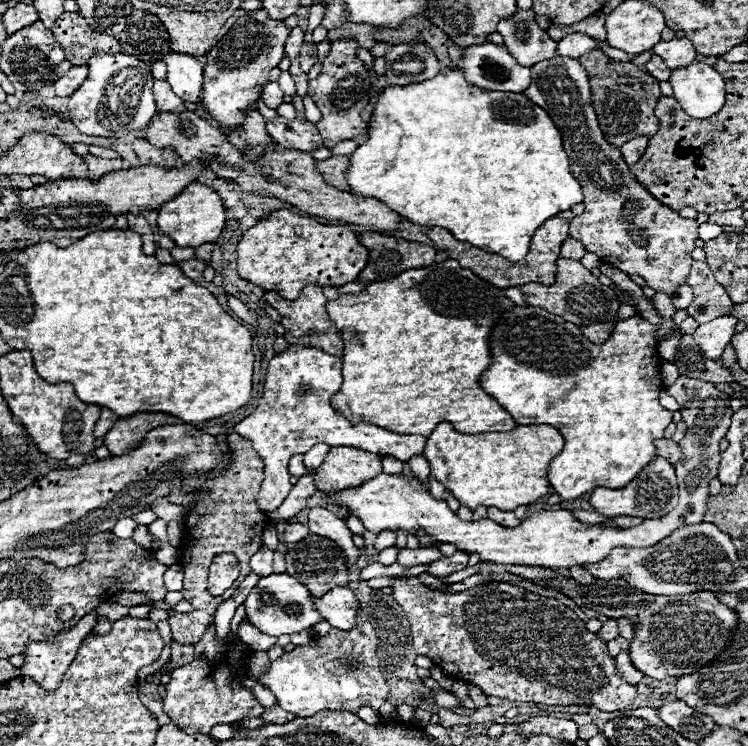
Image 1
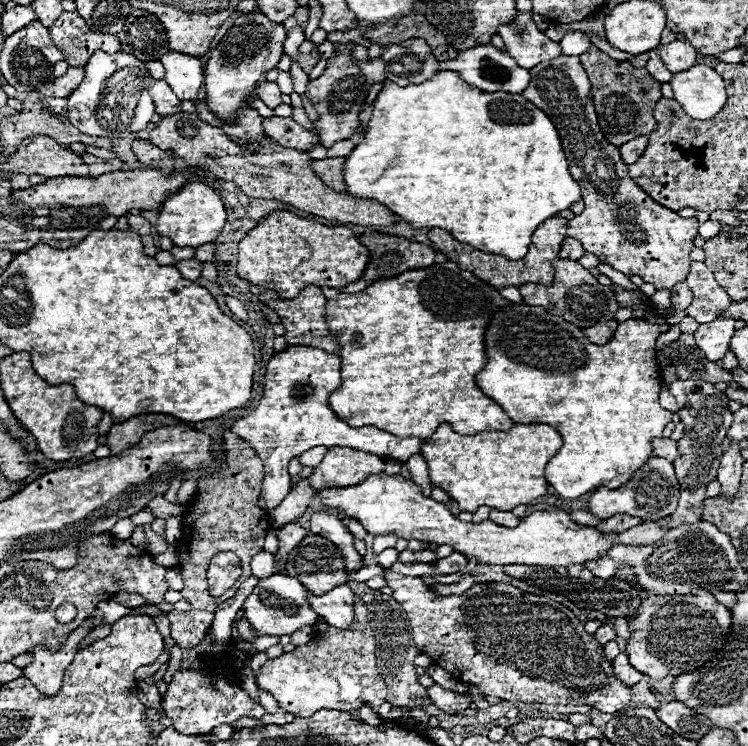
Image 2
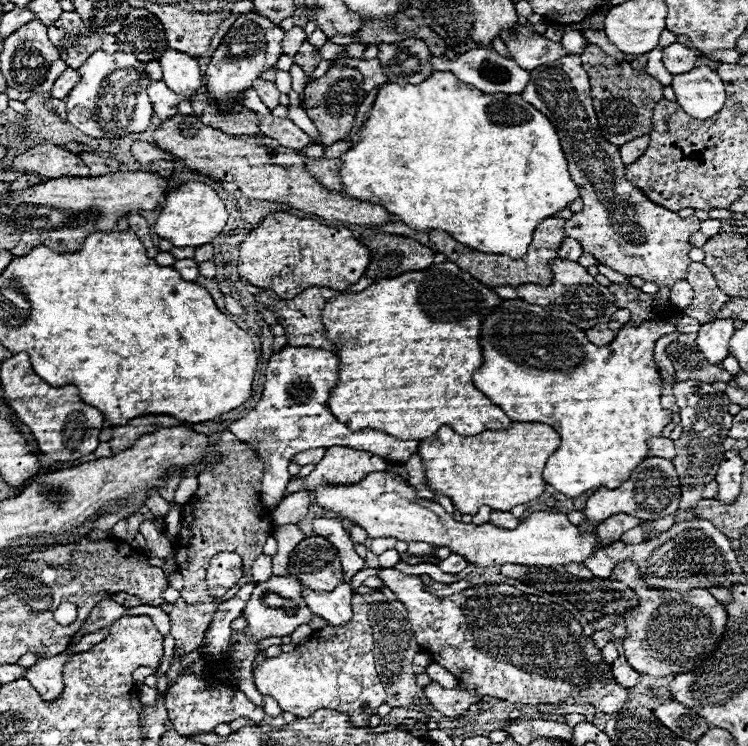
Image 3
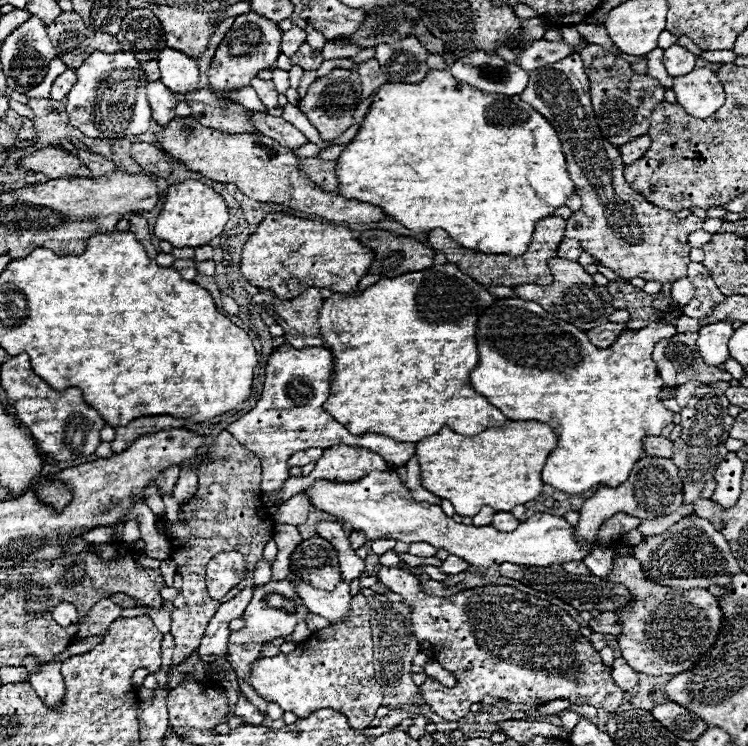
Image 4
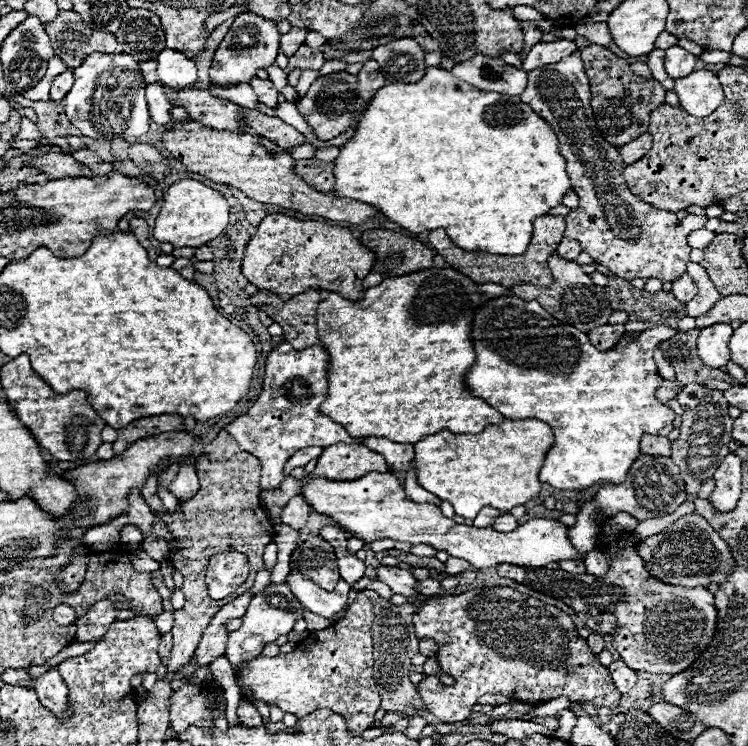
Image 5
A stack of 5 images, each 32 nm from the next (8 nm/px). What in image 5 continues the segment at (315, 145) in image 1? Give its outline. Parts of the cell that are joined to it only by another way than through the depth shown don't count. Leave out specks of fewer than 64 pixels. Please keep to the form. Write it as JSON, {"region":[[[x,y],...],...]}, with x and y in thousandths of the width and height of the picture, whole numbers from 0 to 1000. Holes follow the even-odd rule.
{"region":[[[326,147],[326,161],[334,172],[332,174],[334,180],[361,185],[361,188],[372,190],[372,196],[377,196],[377,198],[393,198],[393,196],[401,196],[409,190],[409,185],[396,172],[390,172],[388,166],[382,166],[374,158],[356,155],[345,147]]]}

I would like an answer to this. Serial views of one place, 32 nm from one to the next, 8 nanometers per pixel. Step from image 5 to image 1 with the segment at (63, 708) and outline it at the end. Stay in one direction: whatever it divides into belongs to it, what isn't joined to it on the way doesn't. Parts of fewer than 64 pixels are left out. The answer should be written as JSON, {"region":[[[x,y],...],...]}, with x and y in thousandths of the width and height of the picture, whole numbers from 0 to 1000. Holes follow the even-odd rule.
{"region":[[[120,820],[110,826],[102,839],[80,850],[72,850],[61,861],[37,861],[32,871],[35,882],[27,895],[29,903],[43,906],[56,922],[72,925],[80,909],[86,906],[88,893],[94,893],[107,861],[115,850],[123,847],[128,831],[128,820]]]}

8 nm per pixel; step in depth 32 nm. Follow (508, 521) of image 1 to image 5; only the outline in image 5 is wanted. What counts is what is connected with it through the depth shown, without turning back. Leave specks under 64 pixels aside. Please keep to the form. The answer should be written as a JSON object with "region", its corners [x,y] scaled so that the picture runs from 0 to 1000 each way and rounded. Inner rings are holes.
{"region":[[[668,689],[663,697],[660,697],[660,710],[666,710],[666,713],[684,713],[690,705],[693,705],[693,700],[690,700],[690,694],[684,692],[684,689]]]}

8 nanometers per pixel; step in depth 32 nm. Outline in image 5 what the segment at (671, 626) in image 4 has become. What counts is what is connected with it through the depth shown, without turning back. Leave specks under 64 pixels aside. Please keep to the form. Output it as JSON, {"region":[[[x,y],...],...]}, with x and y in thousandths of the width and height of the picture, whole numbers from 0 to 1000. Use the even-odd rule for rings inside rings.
{"region":[[[834,713],[816,716],[807,724],[805,735],[816,740],[818,756],[816,767],[807,769],[802,780],[837,791],[832,807],[821,810],[821,815],[813,818],[826,828],[826,847],[818,850],[818,861],[832,885],[845,898],[869,903],[906,903],[922,895],[930,887],[933,877],[944,871],[957,847],[960,818],[955,818],[952,794],[939,786],[893,786],[872,775],[861,761],[856,745],[850,743],[850,729]]]}

